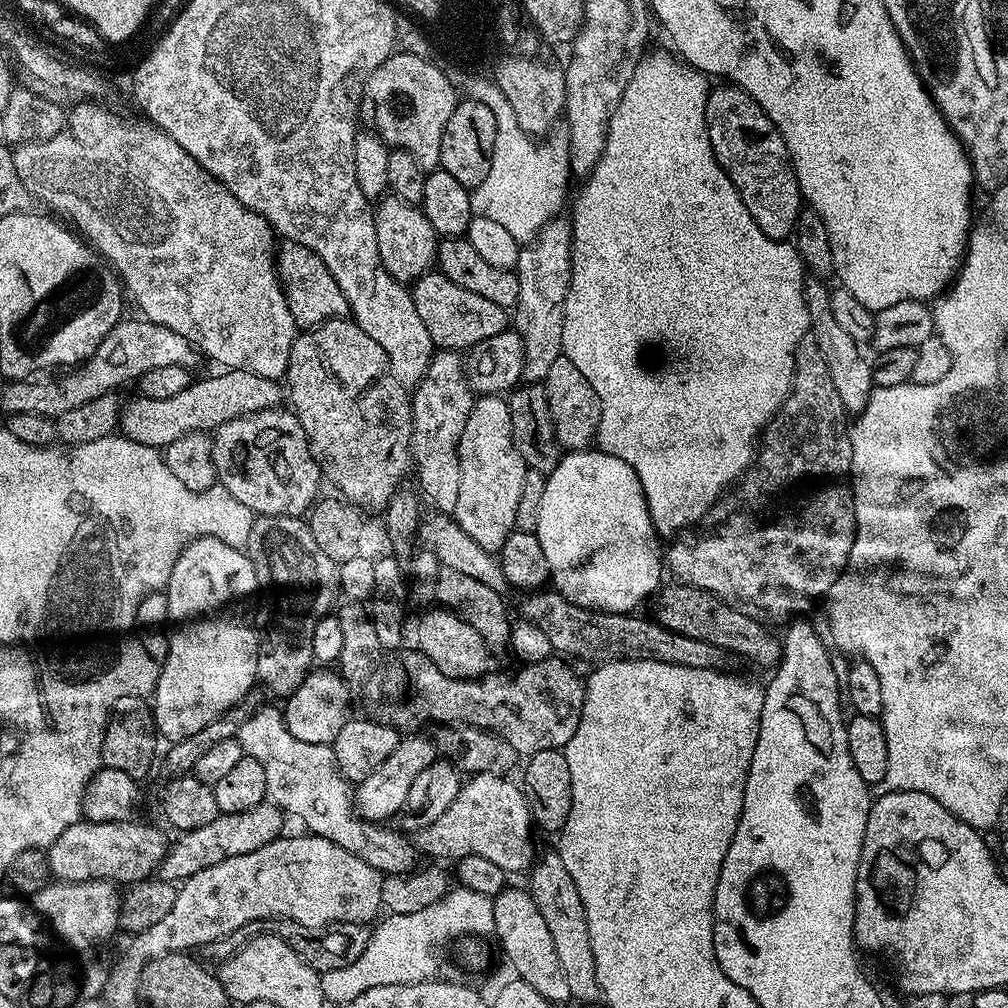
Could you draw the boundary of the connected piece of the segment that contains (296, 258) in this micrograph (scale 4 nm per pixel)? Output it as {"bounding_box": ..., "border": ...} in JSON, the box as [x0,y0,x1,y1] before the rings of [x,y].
{"bounding_box":[275,239,349,330],"border":[[[281,239],[275,249],[276,274],[286,294],[286,306],[290,306],[290,314],[294,314],[297,329],[307,330],[328,320],[343,320],[349,315],[348,299],[342,294],[342,286],[334,282],[330,270],[326,270],[326,262],[314,254],[314,250],[306,250],[293,240]]]}

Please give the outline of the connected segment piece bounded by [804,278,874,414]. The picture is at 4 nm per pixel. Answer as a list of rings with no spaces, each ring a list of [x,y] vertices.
[[[808,278],[804,282],[810,336],[816,341],[818,350],[822,350],[822,358],[826,358],[826,370],[830,370],[830,379],[834,381],[834,390],[838,390],[842,398],[845,413],[859,414],[866,406],[868,395],[874,387],[873,365],[860,353],[861,345],[854,338],[850,338],[846,329],[834,319],[834,314],[830,311],[830,288],[824,284],[827,283],[820,278]]]

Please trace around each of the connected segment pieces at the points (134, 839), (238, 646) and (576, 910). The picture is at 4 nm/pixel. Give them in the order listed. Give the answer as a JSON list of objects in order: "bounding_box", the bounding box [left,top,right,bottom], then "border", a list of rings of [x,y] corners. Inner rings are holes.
[{"bounding_box":[46,818,170,886],"border":[[[82,818],[74,826],[66,826],[62,835],[46,849],[51,875],[66,884],[110,880],[117,885],[127,886],[149,879],[163,862],[170,840],[158,829],[136,823],[135,819],[90,822]]]},{"bounding_box":[150,536,261,742],"border":[[[203,536],[202,538],[198,538],[197,540],[190,541],[189,544],[185,544],[183,550],[178,554],[178,558],[174,562],[174,566],[172,567],[172,573],[170,574],[170,578],[168,579],[168,587],[166,589],[168,594],[168,618],[169,621],[174,625],[177,624],[176,629],[171,629],[170,635],[168,637],[168,653],[166,654],[166,658],[163,660],[163,662],[160,664],[160,677],[158,678],[158,682],[156,683],[156,691],[154,695],[151,697],[150,700],[150,707],[152,709],[152,715],[156,717],[156,730],[157,733],[161,737],[164,736],[167,739],[168,742],[175,742],[175,741],[181,741],[184,738],[189,738],[190,735],[195,734],[198,732],[198,730],[203,730],[205,726],[210,726],[210,722],[214,722],[216,719],[218,719],[219,716],[222,714],[226,714],[230,709],[237,707],[241,703],[240,700],[243,698],[244,695],[247,694],[248,691],[251,690],[252,687],[257,687],[258,681],[256,678],[256,671],[258,670],[258,650],[260,649],[260,637],[257,635],[257,633],[254,631],[254,620],[252,617],[252,620],[248,616],[244,616],[244,603],[247,602],[248,599],[251,598],[252,595],[255,594],[256,588],[259,589],[261,587],[260,579],[256,577],[256,568],[254,565],[252,565],[252,559],[249,558],[247,551],[235,548],[234,546],[228,546],[226,542],[222,542],[218,538],[210,538],[209,536]]]},{"bounding_box":[526,850,602,1004],"border":[[[552,850],[543,856],[544,853],[533,863],[526,887],[534,898],[534,906],[538,906],[542,919],[550,930],[550,939],[554,942],[554,950],[558,954],[558,966],[562,966],[562,974],[566,974],[572,1000],[585,1000],[586,1003],[592,1004],[601,999],[602,993],[596,977],[594,950],[590,946],[590,926],[586,926],[584,903],[559,851]]]}]

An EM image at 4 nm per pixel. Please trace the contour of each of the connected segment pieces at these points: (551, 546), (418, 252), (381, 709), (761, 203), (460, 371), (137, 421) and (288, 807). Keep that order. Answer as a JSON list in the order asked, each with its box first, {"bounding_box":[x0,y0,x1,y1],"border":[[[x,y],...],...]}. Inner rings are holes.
[{"bounding_box":[535,450,666,614],"border":[[[568,450],[561,455],[558,466],[553,472],[547,473],[544,482],[544,489],[542,490],[542,507],[538,510],[538,526],[536,527],[535,534],[538,538],[538,542],[542,542],[542,550],[546,553],[546,562],[548,563],[548,574],[550,577],[551,587],[555,589],[555,591],[563,594],[567,600],[574,602],[578,606],[582,606],[583,608],[593,608],[596,612],[627,612],[632,614],[639,609],[636,607],[638,607],[648,595],[649,599],[649,597],[651,597],[653,593],[661,587],[662,581],[660,581],[660,575],[665,575],[666,572],[666,552],[662,547],[662,538],[657,534],[654,522],[650,518],[650,510],[646,506],[646,498],[644,497],[644,491],[642,490],[642,482],[638,482],[638,474],[634,474],[634,470],[630,466],[626,466],[626,462],[622,462],[622,458],[614,458],[614,454],[606,454],[599,450]]]},{"bounding_box":[374,194,436,285],"border":[[[391,194],[385,195],[374,208],[374,234],[378,234],[378,254],[382,258],[382,266],[402,285],[411,285],[436,263],[436,231],[434,226],[430,226],[430,218],[426,218],[424,209],[415,204],[407,204]]]},{"bounding_box":[362,654,585,757],"border":[[[422,654],[400,656],[393,664],[381,663],[362,686],[367,715],[404,734],[412,734],[423,724],[451,726],[469,724],[498,734],[514,746],[521,757],[538,750],[563,749],[574,738],[582,718],[585,677],[579,676],[567,659],[553,654],[542,662],[524,664],[513,676],[489,671],[478,680],[455,680]]]},{"bounding_box":[706,82,802,240],"border":[[[731,82],[719,86],[709,91],[706,102],[706,130],[716,161],[734,182],[742,202],[746,202],[746,210],[750,210],[750,218],[758,222],[758,230],[771,240],[788,240],[796,230],[802,197],[786,142],[762,106],[746,90]]]},{"bounding_box":[410,350,474,514],"border":[[[456,350],[433,351],[430,366],[426,366],[426,374],[416,383],[415,388],[411,389],[410,399],[412,402],[412,463],[417,480],[415,483],[423,499],[427,503],[429,500],[435,511],[445,514],[455,513],[458,489],[462,483],[460,469],[462,429],[466,426],[466,418],[470,418],[470,410],[474,403],[474,393],[468,385],[468,375],[464,373],[464,356]]]},{"bounding_box":[118,368,282,450],"border":[[[241,368],[220,370],[217,376],[208,376],[205,380],[193,379],[192,384],[186,386],[186,390],[174,394],[174,398],[146,398],[137,395],[136,400],[121,407],[118,432],[142,446],[163,450],[191,432],[211,433],[239,416],[275,408],[281,403],[280,396],[282,400],[282,388],[277,381],[262,378]]]},{"bounding_box":[238,708,417,876],"border":[[[260,708],[242,722],[238,739],[245,756],[254,758],[266,774],[267,799],[280,811],[305,824],[307,831],[321,836],[342,850],[350,850],[362,862],[374,866],[384,876],[403,876],[417,867],[415,843],[380,822],[364,820],[354,807],[353,785],[338,770],[334,750],[330,744],[301,742],[294,738],[284,721],[283,711]]]}]

